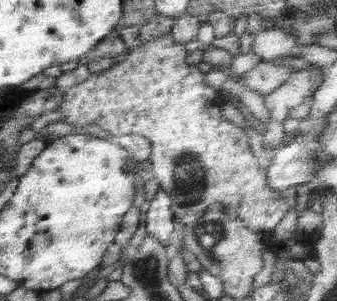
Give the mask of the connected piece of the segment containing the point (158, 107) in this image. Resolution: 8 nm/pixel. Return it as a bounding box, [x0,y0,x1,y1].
[55,36,297,233]

